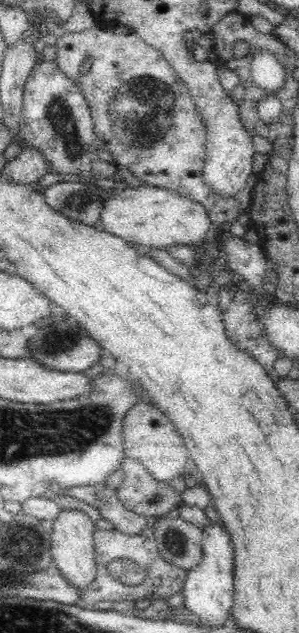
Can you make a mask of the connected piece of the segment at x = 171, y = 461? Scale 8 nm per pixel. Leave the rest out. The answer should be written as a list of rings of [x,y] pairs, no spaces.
[[[138,401],[123,419],[123,446],[125,455],[140,463],[153,479],[160,482],[170,482],[184,475],[189,453],[183,437],[174,424],[159,411],[155,405]]]

